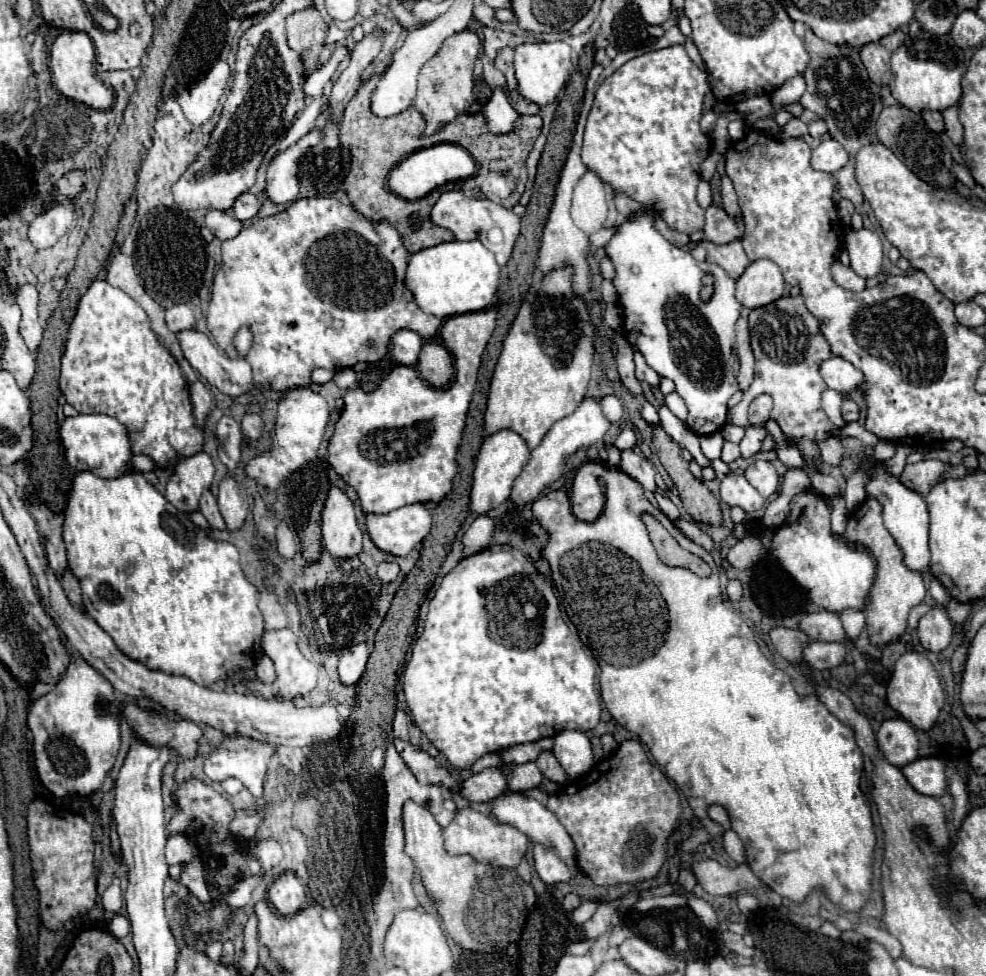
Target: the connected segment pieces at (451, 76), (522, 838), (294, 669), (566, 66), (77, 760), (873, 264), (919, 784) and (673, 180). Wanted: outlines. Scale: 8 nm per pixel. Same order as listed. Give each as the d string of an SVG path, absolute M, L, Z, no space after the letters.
M461 31L459 35L449 37L443 47L425 63L419 73L419 91L413 107L423 115L427 133L435 133L447 123L455 121L459 115L465 115L473 99L473 63L479 55L481 39L473 31Z
M463 807L457 811L451 825L443 831L443 837L445 837L445 851L449 855L467 853L481 863L497 865L497 867L517 867L529 845L527 835L523 835L517 827L497 823L491 817L481 815L479 811L475 811L471 807Z
M279 629L279 631L265 631L263 635L263 649L265 655L275 663L275 671L277 671L277 681L271 685L265 685L261 681L251 681L249 689L261 693L263 697L273 697L277 693L285 695L285 697L295 697L297 693L309 693L311 689L315 689L317 685L317 675L319 675L319 667L311 661L307 661L301 651L297 649L297 637L293 635L293 631L289 629Z
M563 41L557 43L521 43L515 47L515 79L517 79L517 91L523 99L545 107L557 101L561 89L565 87L565 81L571 71L571 47Z
M73 657L55 689L29 709L33 755L41 783L55 797L95 793L119 753L119 703L113 687L87 661Z
M847 227L845 249L851 259L851 269L857 275L869 279L879 273L883 247L881 247L879 235L875 231L869 231L869 229L855 231L853 227Z
M937 757L915 759L905 765L903 775L913 785L915 791L931 797L941 797L947 793L947 777L945 777L945 761Z
M683 45L643 53L627 61L599 85L583 137L583 163L593 169L603 183L611 185L615 191L627 193L643 205L647 205L647 193L657 193L663 221L671 229L687 235L703 229L703 209L697 205L695 193L699 183L699 165L707 159L711 149L709 137L700 127L703 97L709 91L707 85L707 73L689 59Z

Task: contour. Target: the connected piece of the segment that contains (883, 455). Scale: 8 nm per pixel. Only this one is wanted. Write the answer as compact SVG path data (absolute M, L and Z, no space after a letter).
M879 441L873 449L873 461L883 461L883 459L889 459L895 455L895 443L891 441Z

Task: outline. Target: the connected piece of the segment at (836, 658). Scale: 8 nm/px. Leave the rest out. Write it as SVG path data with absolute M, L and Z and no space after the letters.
M811 641L805 651L805 661L811 669L823 671L823 669L835 669L845 661L845 647L841 643L821 643Z

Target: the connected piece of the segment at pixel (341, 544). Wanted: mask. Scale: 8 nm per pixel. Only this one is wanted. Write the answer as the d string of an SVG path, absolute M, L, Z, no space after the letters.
M329 487L323 517L323 545L333 557L351 557L362 549L363 535L355 505L343 489Z

